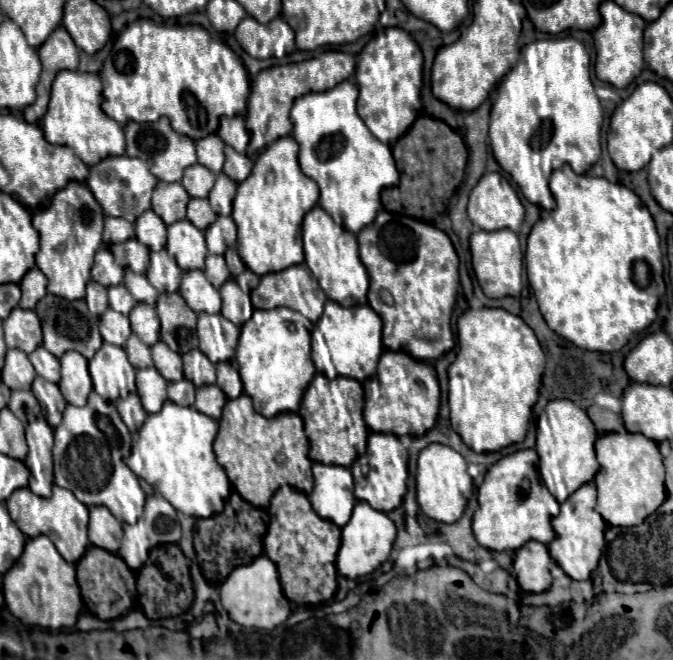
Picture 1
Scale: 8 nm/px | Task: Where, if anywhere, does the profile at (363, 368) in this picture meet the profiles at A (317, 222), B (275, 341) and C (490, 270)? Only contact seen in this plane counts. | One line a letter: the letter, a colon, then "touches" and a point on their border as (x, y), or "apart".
A: touches (346, 306)
B: touches (310, 349)
C: apart

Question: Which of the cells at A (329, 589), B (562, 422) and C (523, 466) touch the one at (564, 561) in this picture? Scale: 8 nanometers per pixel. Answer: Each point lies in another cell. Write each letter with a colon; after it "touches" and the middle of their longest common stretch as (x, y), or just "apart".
A: apart
B: touches (577, 489)
C: touches (552, 526)

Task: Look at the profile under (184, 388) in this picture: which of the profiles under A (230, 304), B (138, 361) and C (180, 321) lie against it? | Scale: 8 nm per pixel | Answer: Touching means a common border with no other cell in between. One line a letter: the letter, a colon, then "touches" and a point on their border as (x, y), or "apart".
A: apart
B: apart
C: apart

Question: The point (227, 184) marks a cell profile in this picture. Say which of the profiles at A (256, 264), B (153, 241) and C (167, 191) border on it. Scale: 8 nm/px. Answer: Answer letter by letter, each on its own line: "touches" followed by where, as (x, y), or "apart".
A: touches (233, 199)
B: apart
C: apart

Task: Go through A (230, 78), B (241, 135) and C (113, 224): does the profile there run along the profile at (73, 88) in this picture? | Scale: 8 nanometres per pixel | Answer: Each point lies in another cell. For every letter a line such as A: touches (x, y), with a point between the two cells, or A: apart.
A: touches (103, 101)
B: apart
C: apart

